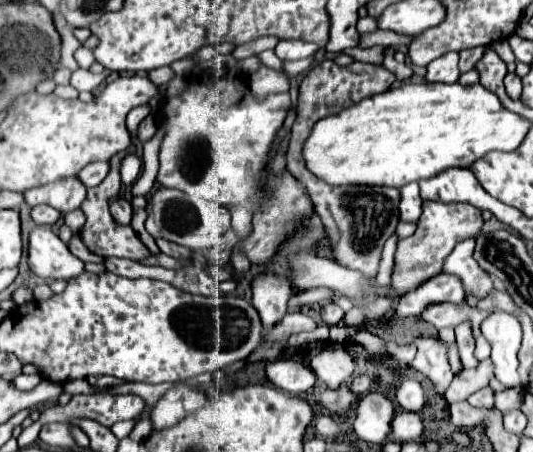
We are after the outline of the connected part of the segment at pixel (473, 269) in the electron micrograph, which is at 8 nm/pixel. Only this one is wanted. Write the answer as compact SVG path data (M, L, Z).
M474 238L462 240L452 254L444 262L444 272L454 274L462 280L466 296L476 296L478 300L490 296L494 292L494 284L490 276L478 266L478 262L472 258L474 252Z

